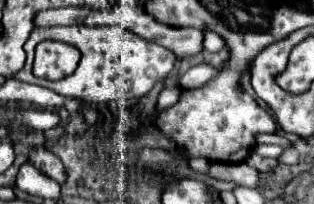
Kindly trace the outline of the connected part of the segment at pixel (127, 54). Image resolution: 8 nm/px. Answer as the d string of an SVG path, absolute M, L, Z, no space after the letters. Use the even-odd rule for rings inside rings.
M74 24L72 26L56 26L56 27L35 27L28 42L24 44L26 58L24 68L20 72L16 72L16 80L20 82L28 82L28 84L38 84L44 88L54 90L56 94L68 96L68 98L78 98L86 104L108 104L108 102L126 102L132 98L142 98L144 94L148 94L154 84L158 80L162 80L172 68L174 68L174 54L154 42L148 42L120 26L84 26L84 24ZM54 36L64 38L64 42L76 46L82 52L80 64L76 68L74 74L58 80L58 82L50 82L50 80L40 80L32 74L34 61L34 48L38 42L50 38L54 40Z

